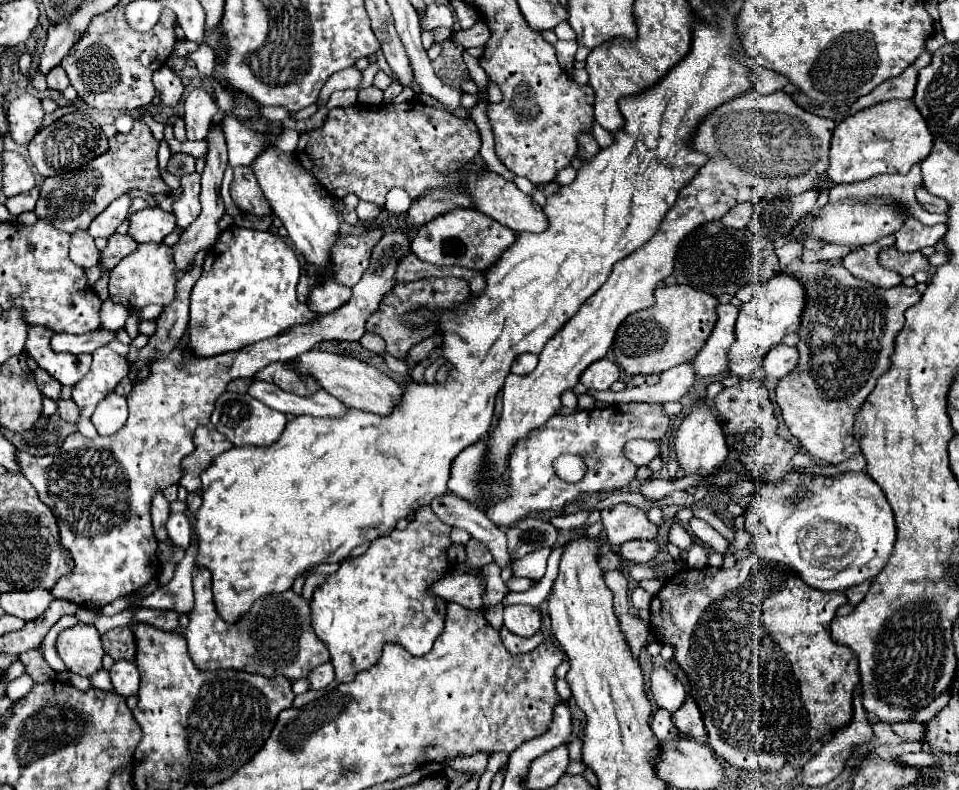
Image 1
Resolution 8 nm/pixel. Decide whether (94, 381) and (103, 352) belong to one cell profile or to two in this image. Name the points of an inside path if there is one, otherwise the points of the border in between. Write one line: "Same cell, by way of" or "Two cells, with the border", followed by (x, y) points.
Same cell, by way of (98, 367)

